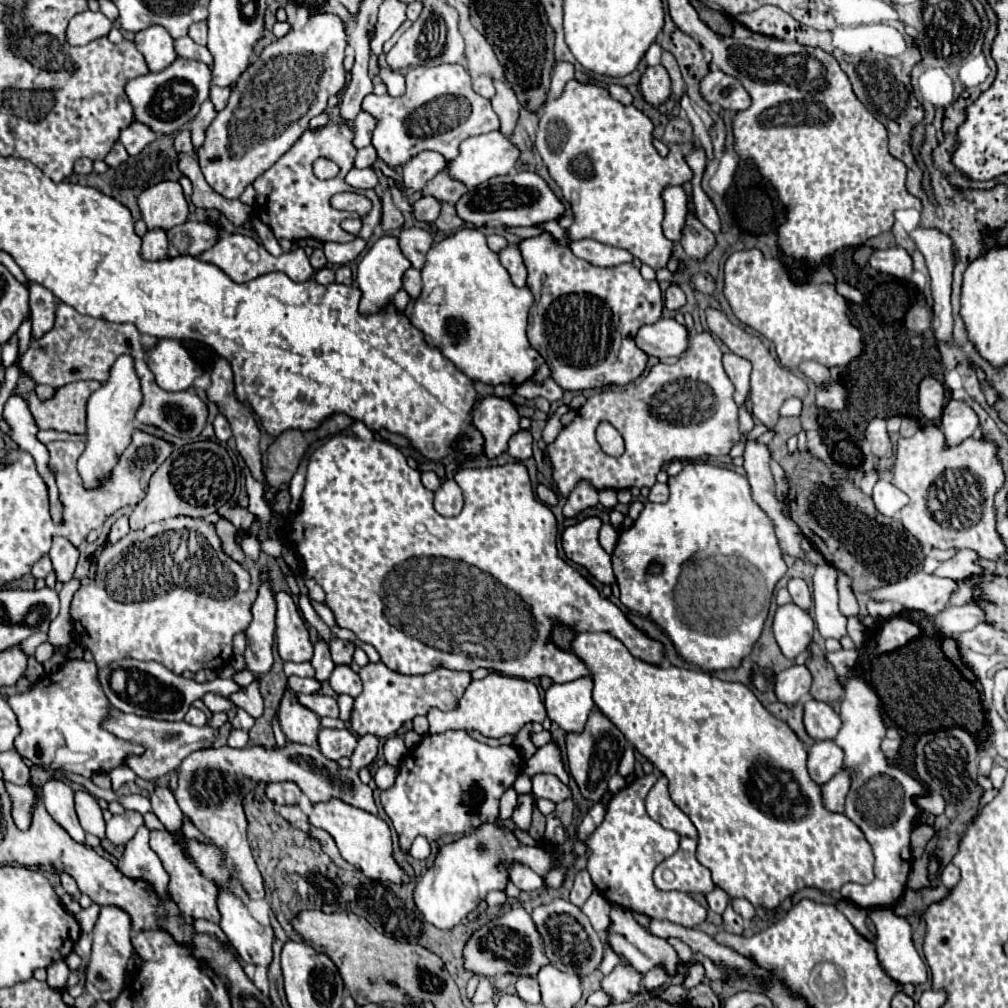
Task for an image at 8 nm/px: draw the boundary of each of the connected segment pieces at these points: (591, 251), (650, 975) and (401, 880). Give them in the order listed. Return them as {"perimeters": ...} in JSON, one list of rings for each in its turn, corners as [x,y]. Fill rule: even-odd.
{"perimeters":[[[[581,239],[581,241],[571,243],[571,251],[579,259],[589,261],[591,265],[597,265],[597,267],[617,267],[623,263],[631,263],[631,259],[633,259],[633,255],[629,255],[629,251],[607,247],[593,239]]],[[[657,965],[657,967],[653,967],[651,971],[647,971],[647,973],[645,973],[645,979],[641,981],[643,989],[655,989],[655,987],[659,987],[661,983],[665,983],[665,981],[669,979],[669,975],[667,975],[663,969],[665,969],[665,967]]],[[[333,799],[333,803],[315,803],[315,811],[309,817],[309,821],[315,827],[325,829],[335,839],[335,843],[341,851],[341,857],[355,867],[359,865],[359,869],[363,871],[365,877],[375,879],[375,881],[391,881],[397,885],[409,883],[409,875],[393,857],[391,829],[381,817],[361,811],[357,807],[349,807],[347,803]]]]}

